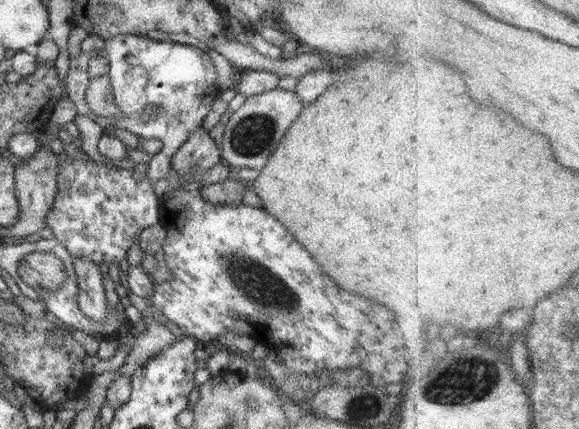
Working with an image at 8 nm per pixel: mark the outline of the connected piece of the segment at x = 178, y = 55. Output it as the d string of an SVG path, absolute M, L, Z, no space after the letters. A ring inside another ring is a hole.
M118 34L105 40L100 51L82 52L78 58L71 60L68 70L66 93L70 101L76 105L78 113L93 116L93 112L85 101L90 78L82 75L86 71L84 54L106 56L110 64L109 76L113 86L115 103L120 109L120 117L97 117L98 122L106 129L114 126L125 129L142 139L158 139L162 141L162 149L151 157L147 164L147 178L154 184L166 177L170 172L170 160L178 148L202 126L203 119L212 109L212 104L222 89L217 84L217 69L211 57L204 50L191 46L167 41L154 40L147 36L134 34ZM146 109L157 109L158 113L147 117Z

